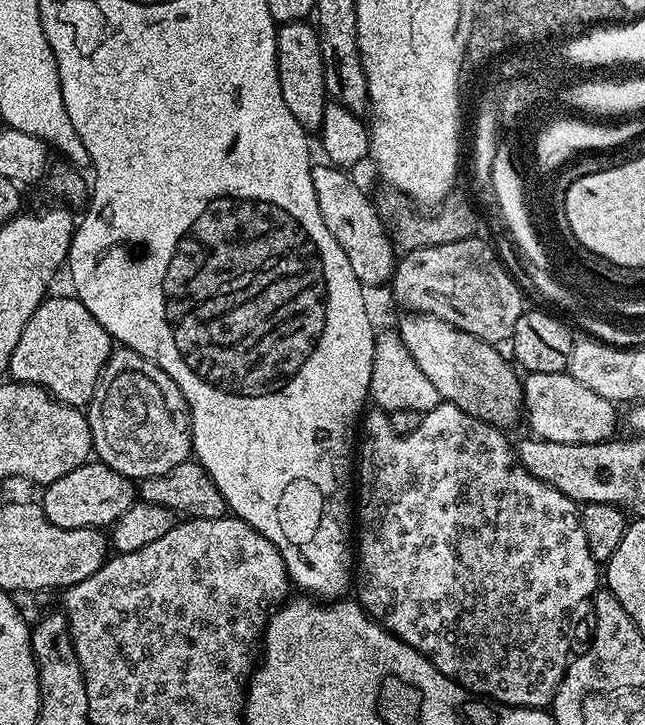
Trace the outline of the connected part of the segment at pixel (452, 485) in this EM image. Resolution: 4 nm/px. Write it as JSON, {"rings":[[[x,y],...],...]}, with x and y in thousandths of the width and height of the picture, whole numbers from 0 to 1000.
{"rings":[[[693,554],[679,556],[671,564],[657,570],[654,577],[654,588],[648,588],[648,593],[642,593],[628,601],[611,599],[611,593],[602,581],[602,568],[591,566],[578,566],[563,575],[561,590],[564,585],[564,608],[555,612],[555,745],[558,739],[558,756],[555,750],[555,766],[549,772],[549,817],[555,823],[555,830],[564,837],[564,843],[571,846],[577,854],[583,855],[602,872],[609,872],[623,886],[629,886],[642,897],[648,897],[664,909],[681,927],[691,930],[691,935],[707,939],[718,949],[724,949],[727,954],[744,963],[755,963],[758,967],[771,971],[784,971],[795,977],[842,977],[848,978],[854,972],[856,964],[862,960],[865,946],[871,941],[874,927],[884,914],[884,903],[881,905],[881,848],[898,836],[899,832],[916,829],[921,818],[926,815],[924,807],[924,782],[927,775],[919,770],[915,756],[910,752],[909,735],[904,730],[901,708],[896,705],[893,691],[878,687],[878,681],[871,681],[865,676],[859,676],[847,665],[840,665],[834,659],[828,659],[828,654],[822,654],[803,637],[800,630],[800,619],[780,601],[777,592],[767,585],[755,585],[747,582],[743,574],[730,574],[722,571],[719,563],[712,563]]]}

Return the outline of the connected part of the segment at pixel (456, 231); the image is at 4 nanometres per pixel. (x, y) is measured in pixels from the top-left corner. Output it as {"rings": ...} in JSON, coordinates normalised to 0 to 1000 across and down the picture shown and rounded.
{"rings":[[[600,257],[589,259],[584,266],[578,266],[578,281],[609,335],[622,346],[639,346],[660,339],[719,332],[730,330],[740,321],[736,320],[741,312],[740,288],[727,269],[722,265],[721,268],[713,265],[710,259],[701,261],[693,273],[678,286],[676,292],[679,295],[671,303],[664,298],[645,297],[647,286],[634,277],[633,270],[623,268],[614,259]]]}

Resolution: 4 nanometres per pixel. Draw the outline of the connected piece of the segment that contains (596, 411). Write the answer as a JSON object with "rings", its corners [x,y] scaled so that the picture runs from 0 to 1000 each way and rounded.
{"rings":[[[879,510],[873,513],[822,513],[809,524],[809,568],[819,574],[819,585],[825,589],[826,603],[853,610],[878,610],[879,612],[930,612],[935,607],[950,606],[955,596],[955,563],[950,553],[933,549],[933,543],[921,543],[902,527],[896,527]]]}

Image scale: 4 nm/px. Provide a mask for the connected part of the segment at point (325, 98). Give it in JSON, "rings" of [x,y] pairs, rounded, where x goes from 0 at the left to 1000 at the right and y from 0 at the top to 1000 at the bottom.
{"rings":[[[476,26],[450,28],[429,37],[428,90],[431,119],[437,119],[437,135],[443,139],[450,157],[456,157],[456,163],[473,179],[495,178],[502,149],[512,142],[512,134],[502,124],[496,47]]]}

